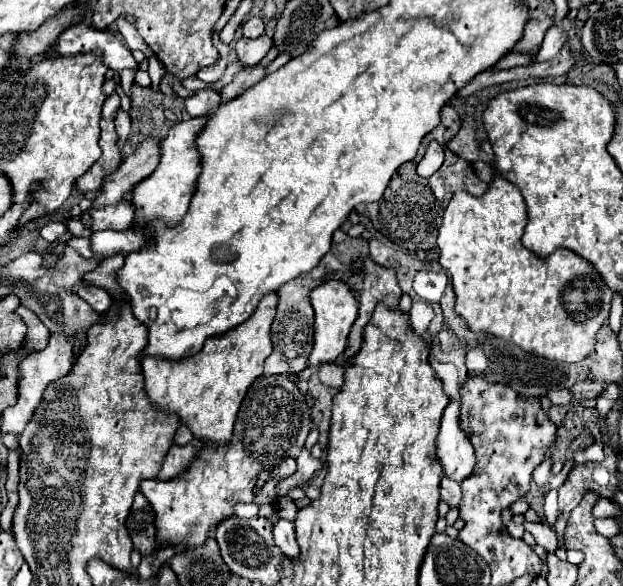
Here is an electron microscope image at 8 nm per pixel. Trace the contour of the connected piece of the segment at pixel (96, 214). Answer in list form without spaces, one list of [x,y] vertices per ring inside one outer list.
[[[123,200],[121,204],[115,204],[115,206],[91,208],[89,216],[91,216],[93,232],[97,232],[97,230],[125,230],[133,222],[135,208],[131,206],[131,202]]]

